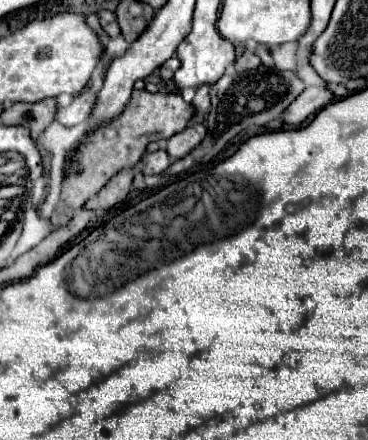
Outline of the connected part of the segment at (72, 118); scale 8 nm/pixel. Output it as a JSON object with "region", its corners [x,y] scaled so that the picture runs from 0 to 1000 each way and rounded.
{"region":[[[217,214],[196,227],[190,241],[179,245],[163,245],[158,259],[152,259],[152,273],[174,286],[207,286],[207,282],[228,282],[245,259],[250,259],[250,245],[261,236],[261,214]]]}

